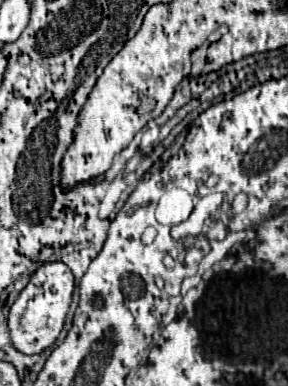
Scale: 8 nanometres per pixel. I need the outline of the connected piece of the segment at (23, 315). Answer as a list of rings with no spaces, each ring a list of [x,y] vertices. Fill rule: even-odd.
[[[60,261],[44,263],[32,273],[30,283],[18,295],[18,299],[10,307],[10,315],[8,315],[10,337],[18,351],[22,351],[26,355],[36,355],[54,345],[54,341],[58,339],[58,335],[64,327],[64,319],[68,315],[68,307],[72,301],[72,291],[74,291],[72,271]]]

